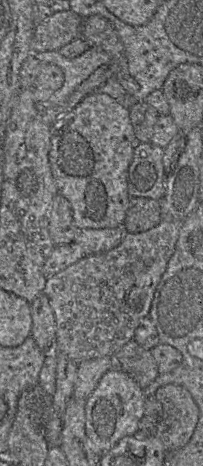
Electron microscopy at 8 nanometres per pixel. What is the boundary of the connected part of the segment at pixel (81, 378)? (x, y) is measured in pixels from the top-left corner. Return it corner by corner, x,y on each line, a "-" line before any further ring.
99,357
78,364
73,396
87,399
98,385
102,376
113,367
113,357

